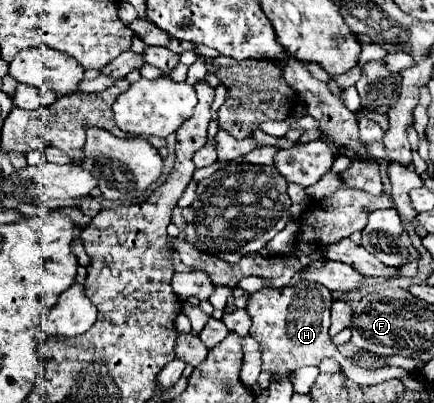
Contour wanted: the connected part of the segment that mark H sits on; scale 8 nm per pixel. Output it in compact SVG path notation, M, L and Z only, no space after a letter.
M315 282L288 285L281 290L261 288L251 294L245 310L251 316L251 330L261 348L263 372L273 376L289 376L303 366L317 366L323 358L335 358L343 362L337 346L331 344L329 336L329 310L333 303L332 293Z

